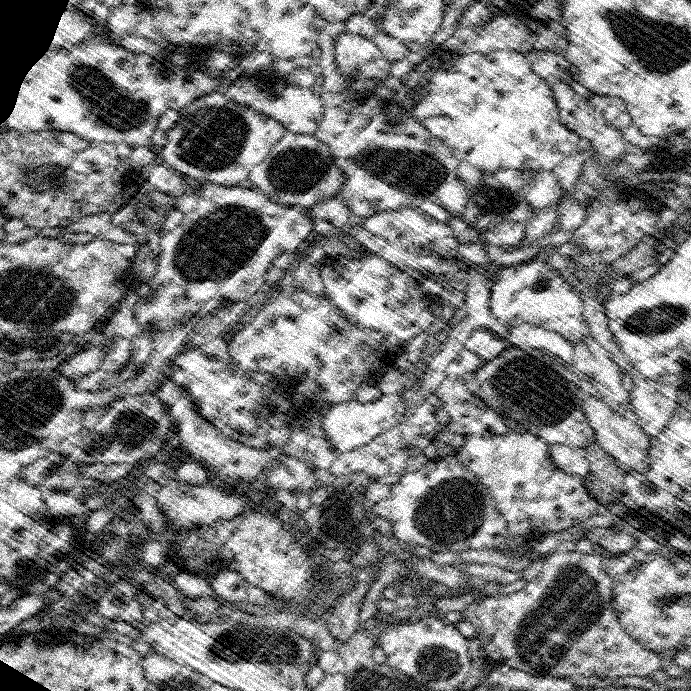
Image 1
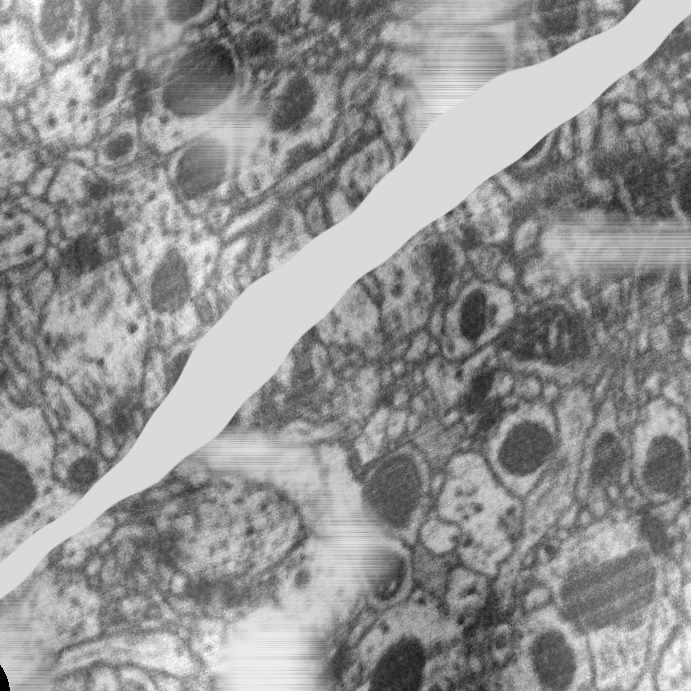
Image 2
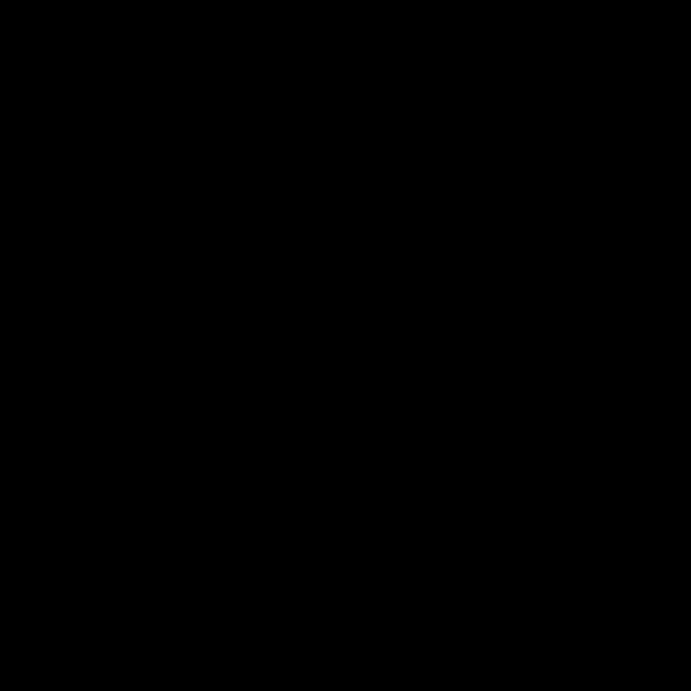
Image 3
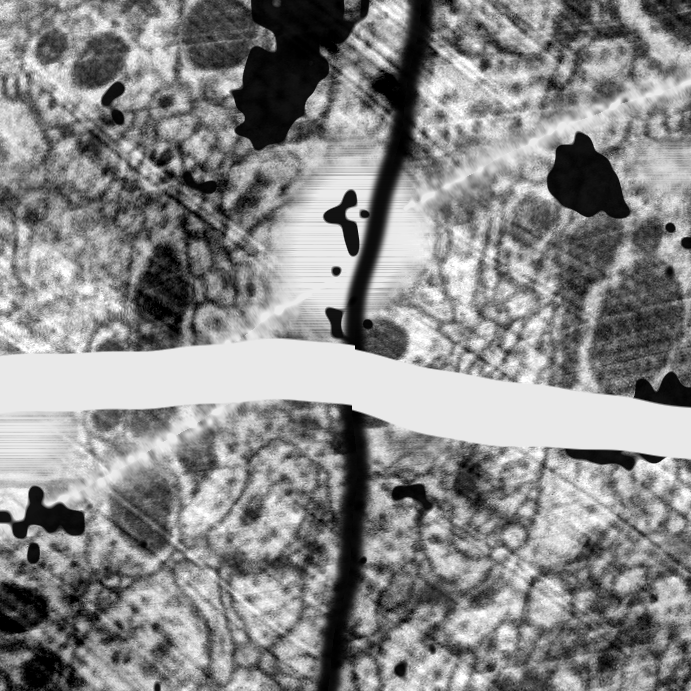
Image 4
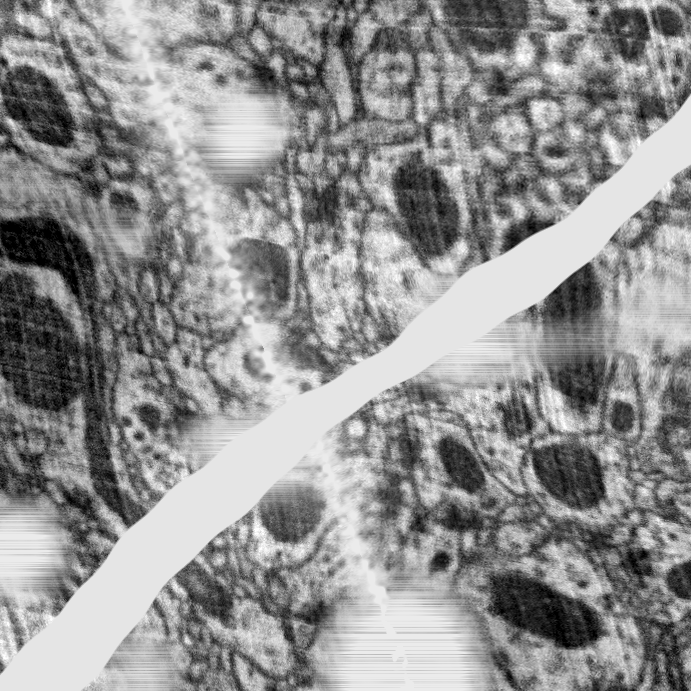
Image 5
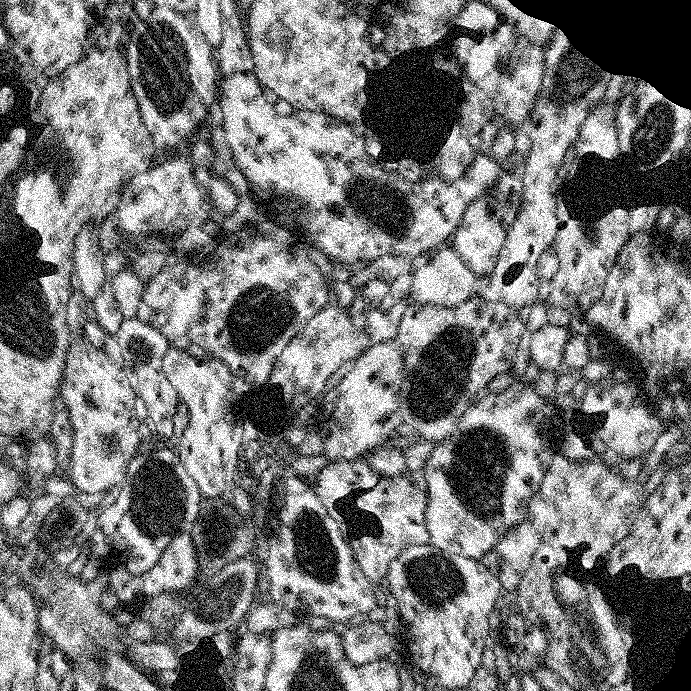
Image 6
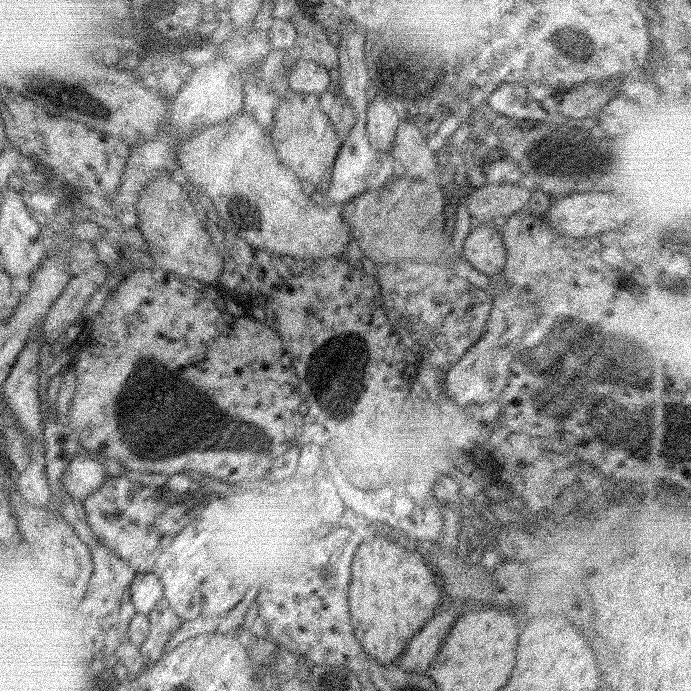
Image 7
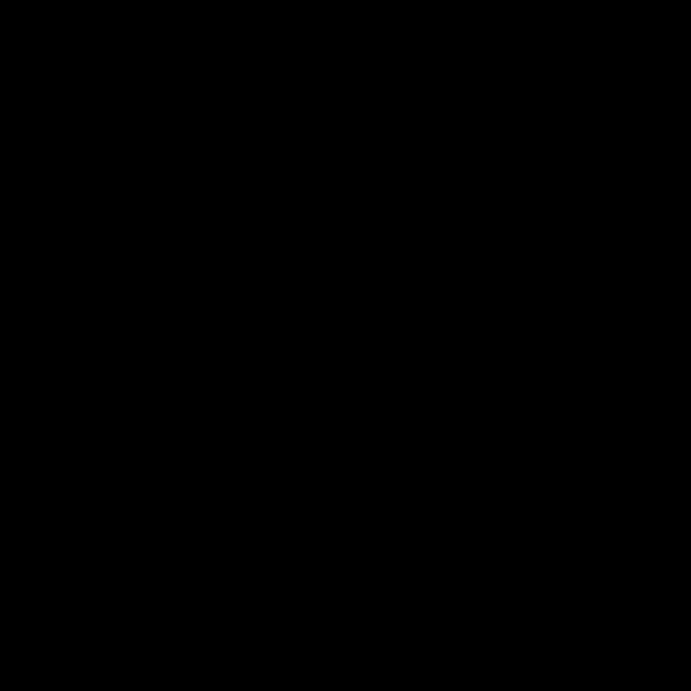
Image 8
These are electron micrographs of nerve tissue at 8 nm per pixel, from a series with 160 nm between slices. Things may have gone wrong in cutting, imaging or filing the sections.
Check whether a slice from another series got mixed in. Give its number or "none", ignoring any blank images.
7

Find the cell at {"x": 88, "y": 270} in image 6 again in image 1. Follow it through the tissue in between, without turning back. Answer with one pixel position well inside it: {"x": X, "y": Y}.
{"x": 186, "y": 505}

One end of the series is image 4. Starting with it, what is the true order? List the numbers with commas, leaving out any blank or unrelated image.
4, 5, 6, 1, 2

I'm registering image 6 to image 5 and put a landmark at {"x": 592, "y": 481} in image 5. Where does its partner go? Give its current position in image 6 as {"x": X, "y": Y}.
{"x": 447, "y": 610}

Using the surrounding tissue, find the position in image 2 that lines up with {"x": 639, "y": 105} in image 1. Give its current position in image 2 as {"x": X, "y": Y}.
{"x": 64, "y": 495}

